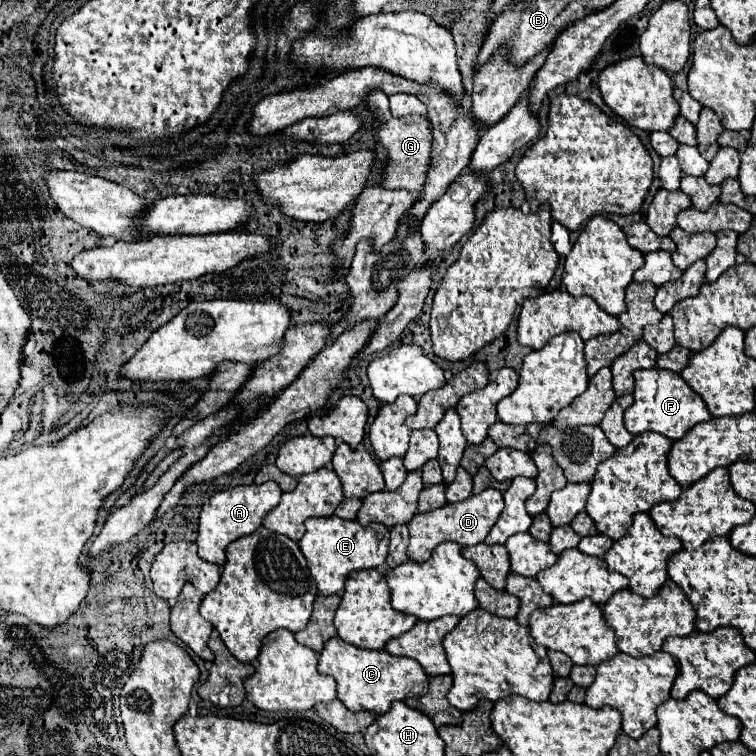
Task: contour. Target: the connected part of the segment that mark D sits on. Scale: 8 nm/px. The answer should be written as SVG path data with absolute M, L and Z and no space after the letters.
M487 488L481 494L473 494L463 502L457 504L445 504L439 510L433 512L425 512L425 514L415 514L413 520L407 524L409 526L409 548L407 548L407 556L415 562L425 562L431 558L435 546L439 546L441 542L457 542L461 546L475 546L481 544L485 540L485 536L489 534L489 530L493 528L493 524L497 522L499 514L503 512L503 494L495 488Z

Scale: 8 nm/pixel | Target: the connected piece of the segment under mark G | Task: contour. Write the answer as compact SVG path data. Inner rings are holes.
M373 90L367 96L367 106L379 112L383 116L383 126L375 128L375 138L381 142L381 146L389 152L389 164L383 172L383 186L389 190L405 188L409 192L421 192L421 186L425 186L425 170L429 170L431 162L431 144L433 144L433 130L427 116L413 116L413 118L393 118L389 110L387 96L381 90Z

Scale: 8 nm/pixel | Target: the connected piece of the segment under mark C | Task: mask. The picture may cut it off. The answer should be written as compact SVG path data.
M331 638L321 656L319 656L319 672L329 674L337 680L337 698L351 710L369 710L375 714L389 712L395 700L405 700L411 696L423 696L429 690L429 676L421 668L417 660L393 656L385 650L363 650L351 646L339 638Z

